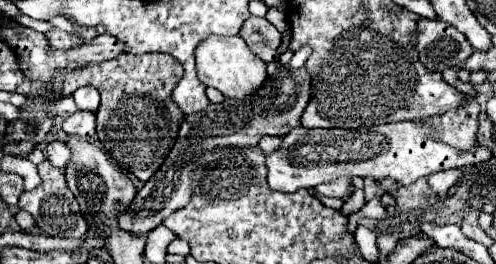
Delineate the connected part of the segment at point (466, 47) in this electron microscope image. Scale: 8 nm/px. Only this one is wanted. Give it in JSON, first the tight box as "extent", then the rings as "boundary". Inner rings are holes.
{"extent":[417,18,473,72],"boundary":[[[419,18],[417,22],[417,52],[429,70],[439,72],[459,68],[473,54],[471,44],[467,44],[467,38],[457,28],[429,18]]]}

